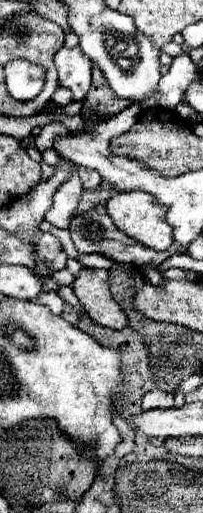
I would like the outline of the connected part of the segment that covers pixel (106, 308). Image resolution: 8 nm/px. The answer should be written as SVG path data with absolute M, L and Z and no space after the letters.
M83 268L73 282L73 292L93 322L113 330L127 326L127 316L109 292L107 270Z

